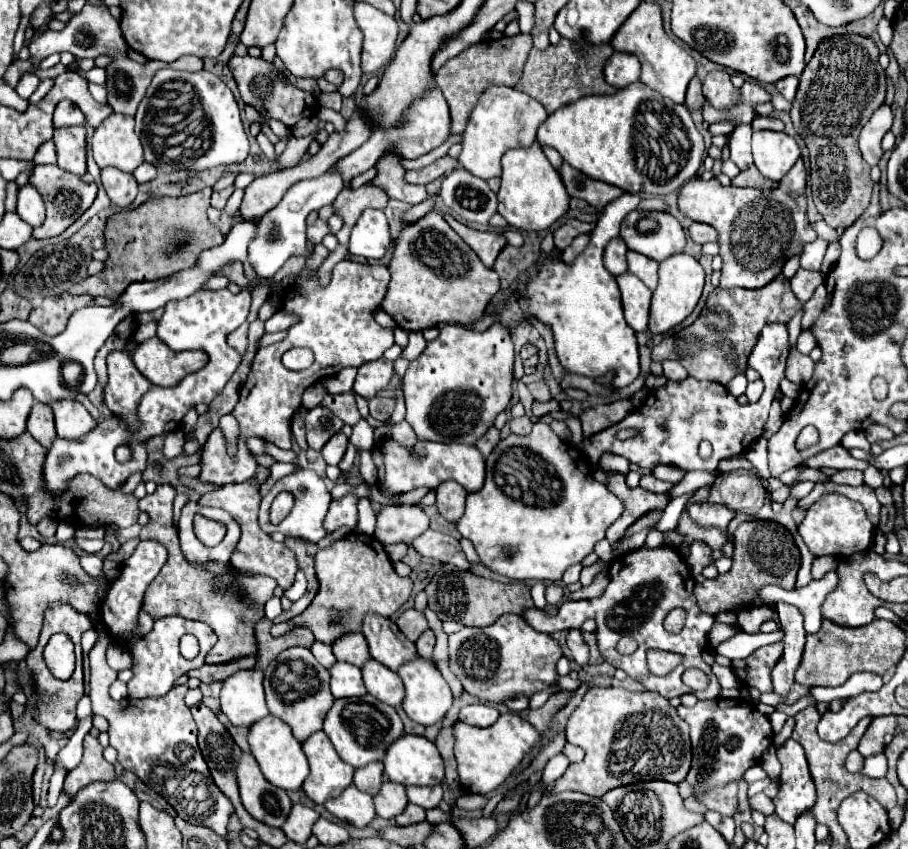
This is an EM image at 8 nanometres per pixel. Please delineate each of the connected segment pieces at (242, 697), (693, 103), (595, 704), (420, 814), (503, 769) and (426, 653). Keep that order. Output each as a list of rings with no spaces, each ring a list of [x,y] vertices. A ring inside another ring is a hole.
[[[237,671],[221,681],[221,711],[233,725],[245,727],[269,715],[263,693],[263,671]]]
[[[693,77],[693,79],[691,79],[689,89],[687,89],[685,105],[687,105],[689,109],[701,109],[701,107],[703,107],[703,93],[701,93],[701,81],[699,81],[699,77]]]
[[[593,687],[567,723],[567,741],[587,751],[581,763],[571,763],[551,793],[579,791],[603,797],[609,789],[631,781],[671,781],[679,785],[691,769],[689,725],[659,693],[633,693],[617,687]],[[683,723],[683,731],[675,731]]]
[[[411,803],[405,807],[405,811],[401,815],[395,817],[397,825],[413,825],[419,821],[425,821],[425,809],[421,809],[419,805],[411,805]]]
[[[517,713],[499,715],[499,719],[485,729],[457,721],[453,725],[453,737],[455,737],[459,783],[467,793],[481,793],[481,795],[495,791],[509,777],[509,773],[521,763],[523,755],[533,745],[539,743],[537,729],[529,721],[521,719]]]
[[[429,629],[427,633],[423,633],[423,637],[419,637],[419,641],[417,641],[415,645],[417,645],[417,653],[419,653],[419,657],[431,661],[433,647],[435,647],[435,633]]]

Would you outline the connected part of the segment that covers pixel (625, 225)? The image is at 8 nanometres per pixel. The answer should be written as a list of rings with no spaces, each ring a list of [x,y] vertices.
[[[631,211],[621,223],[621,239],[631,251],[663,261],[681,253],[687,239],[679,221],[665,211]]]

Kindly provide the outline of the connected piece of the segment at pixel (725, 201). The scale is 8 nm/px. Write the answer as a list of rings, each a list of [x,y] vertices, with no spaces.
[[[799,159],[791,171],[781,179],[779,187],[759,191],[749,187],[723,187],[717,179],[691,179],[679,193],[679,211],[691,221],[707,223],[717,229],[719,255],[723,259],[721,287],[743,287],[759,289],[771,283],[785,261],[797,255],[803,245],[817,239],[807,219],[807,197],[805,197],[807,173],[803,159]]]

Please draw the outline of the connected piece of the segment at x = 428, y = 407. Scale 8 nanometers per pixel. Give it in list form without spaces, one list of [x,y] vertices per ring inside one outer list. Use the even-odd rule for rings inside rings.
[[[499,323],[489,331],[469,331],[459,325],[443,325],[437,339],[429,341],[419,359],[409,363],[407,381],[403,379],[403,389],[407,397],[407,423],[413,427],[417,437],[427,441],[459,441],[473,445],[483,433],[493,425],[495,417],[507,409],[513,391],[513,341]]]

